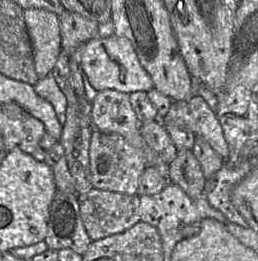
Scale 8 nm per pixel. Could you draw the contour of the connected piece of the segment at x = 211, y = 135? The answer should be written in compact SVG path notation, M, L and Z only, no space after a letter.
M194 94L187 102L172 103L167 114L159 121L162 122L166 129L174 126L188 128L195 136L206 141L224 160L228 158L229 147L216 112L200 95Z

